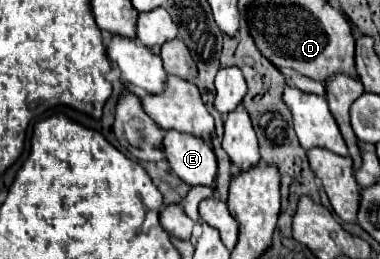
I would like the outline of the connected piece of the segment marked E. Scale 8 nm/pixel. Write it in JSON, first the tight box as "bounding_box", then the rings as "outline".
{"bounding_box":[163,130,217,186],"outline":[[[177,130],[165,132],[163,152],[171,170],[189,186],[211,186],[217,176],[217,158],[209,142]]]}

